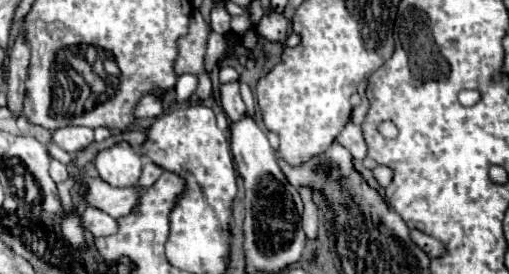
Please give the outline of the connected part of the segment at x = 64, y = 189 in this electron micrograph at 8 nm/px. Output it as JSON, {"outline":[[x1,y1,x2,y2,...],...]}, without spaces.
{"outline":[[70,176,69,179,64,182,64,184,57,185,59,197,62,200,62,204,66,213,68,214,73,212,73,203,71,200,70,192,75,184,76,180]]}

